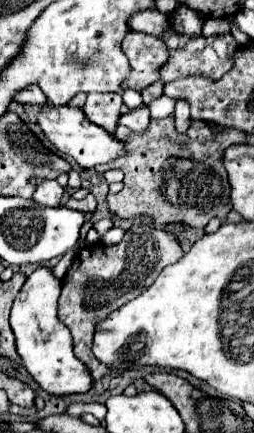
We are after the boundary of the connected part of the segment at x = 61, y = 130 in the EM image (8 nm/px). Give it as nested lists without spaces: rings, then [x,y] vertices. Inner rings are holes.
[[[47,103],[41,113],[39,113],[39,125],[45,131],[47,139],[61,151],[71,155],[83,169],[91,169],[99,163],[109,163],[119,159],[121,155],[125,155],[127,151],[127,143],[117,139],[113,133],[109,133],[107,129],[87,121],[83,109],[79,107],[71,107],[71,105],[63,105],[63,107],[55,107],[51,103]]]

